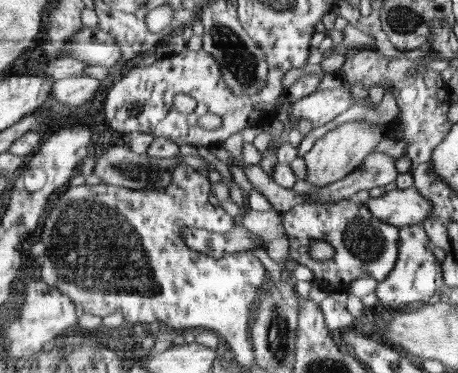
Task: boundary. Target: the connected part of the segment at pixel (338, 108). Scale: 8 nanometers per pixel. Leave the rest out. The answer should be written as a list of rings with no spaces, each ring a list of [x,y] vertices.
[[[344,88],[316,91],[291,103],[291,116],[312,123],[319,128],[347,111],[352,105],[352,94]]]

